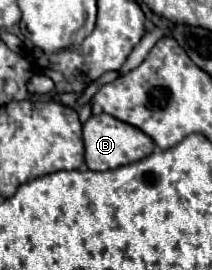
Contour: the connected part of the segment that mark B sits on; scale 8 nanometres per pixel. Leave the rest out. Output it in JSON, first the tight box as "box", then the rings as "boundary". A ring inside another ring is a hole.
{"box":[83,115,155,171],"boundary":[[[93,115],[85,125],[83,125],[83,139],[85,139],[85,163],[93,171],[105,171],[105,169],[115,169],[121,165],[129,165],[133,161],[139,161],[147,155],[153,153],[155,143],[149,135],[145,135],[141,129],[123,123],[115,119],[113,115]]]}

